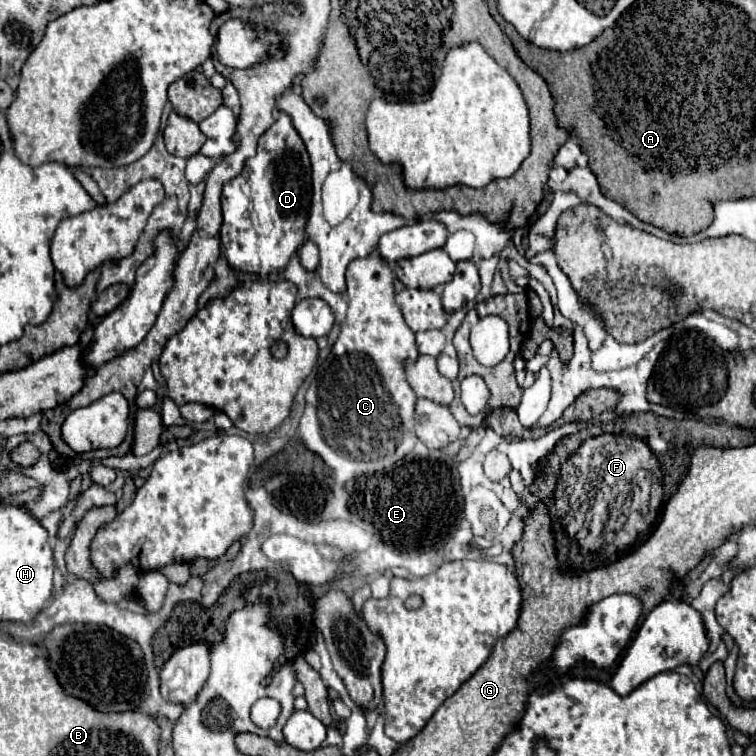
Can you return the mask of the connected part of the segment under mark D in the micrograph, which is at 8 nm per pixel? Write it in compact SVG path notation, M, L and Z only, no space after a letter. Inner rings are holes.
M278 112L272 128L268 128L266 134L262 134L262 138L258 140L258 154L248 162L244 164L241 174L246 180L242 185L248 183L250 188L250 191L242 190L246 196L250 196L250 208L244 214L244 220L224 220L222 208L220 240L226 246L226 260L232 270L266 276L270 272L282 270L282 266L286 266L292 254L302 246L306 238L306 214L312 198L309 155L286 112ZM252 160L260 162L256 164L260 168L252 172L250 164L248 172L248 162Z

